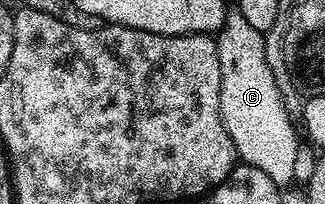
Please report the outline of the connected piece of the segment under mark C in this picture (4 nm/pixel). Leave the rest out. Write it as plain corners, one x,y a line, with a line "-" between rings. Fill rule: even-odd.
251,23
222,26
216,34
217,54
221,64
221,117
244,164
263,171
279,187
294,180
296,151
299,146
293,130
294,118
281,100
264,54
265,34
255,31

